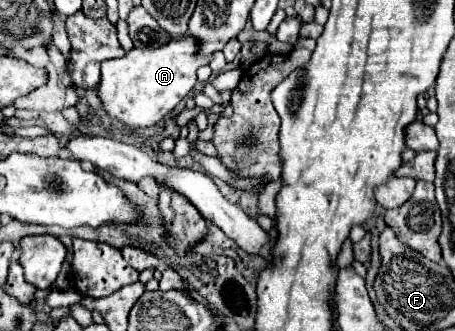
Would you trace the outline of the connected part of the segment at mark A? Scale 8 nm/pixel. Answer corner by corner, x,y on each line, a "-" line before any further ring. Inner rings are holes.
193,35
179,39
169,39
159,49
131,49
121,59
109,59
101,63
101,83
97,95
103,109
131,125
131,127
151,127
163,117
167,117
175,105
195,87
197,69
209,65
209,57
199,57
199,41

